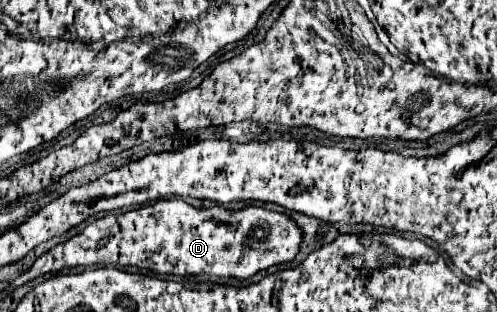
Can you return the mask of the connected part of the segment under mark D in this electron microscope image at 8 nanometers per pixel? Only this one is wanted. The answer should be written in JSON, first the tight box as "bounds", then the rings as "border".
{"bounds":[17,198,301,286],"border":[[[179,198],[157,200],[149,206],[141,206],[141,208],[123,212],[119,216],[107,214],[107,216],[91,222],[81,234],[69,238],[67,242],[57,244],[55,248],[51,248],[43,256],[39,256],[33,262],[33,266],[17,278],[17,286],[25,284],[29,280],[35,280],[39,276],[45,276],[45,274],[57,274],[57,272],[71,268],[71,266],[85,266],[87,268],[87,266],[95,266],[95,264],[133,266],[139,270],[151,270],[155,274],[177,274],[177,276],[213,274],[219,278],[233,276],[233,278],[245,280],[245,278],[257,274],[259,270],[267,270],[271,266],[293,260],[295,254],[299,252],[299,244],[301,244],[301,230],[283,212],[265,210],[259,206],[247,206],[241,210],[225,210],[223,206],[196,208],[179,200]]]}

